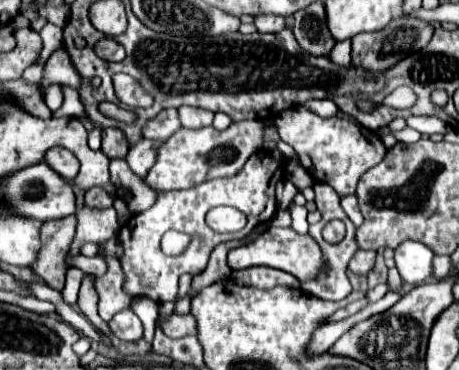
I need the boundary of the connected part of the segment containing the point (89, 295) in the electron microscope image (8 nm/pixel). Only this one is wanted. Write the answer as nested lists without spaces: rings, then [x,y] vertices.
[[[85,276],[83,282],[81,282],[81,290],[79,290],[79,308],[81,312],[89,318],[89,322],[101,330],[105,336],[113,338],[113,332],[109,330],[107,322],[101,320],[101,316],[97,314],[97,302],[99,302],[99,296],[97,296],[97,290],[95,290],[95,276]]]

